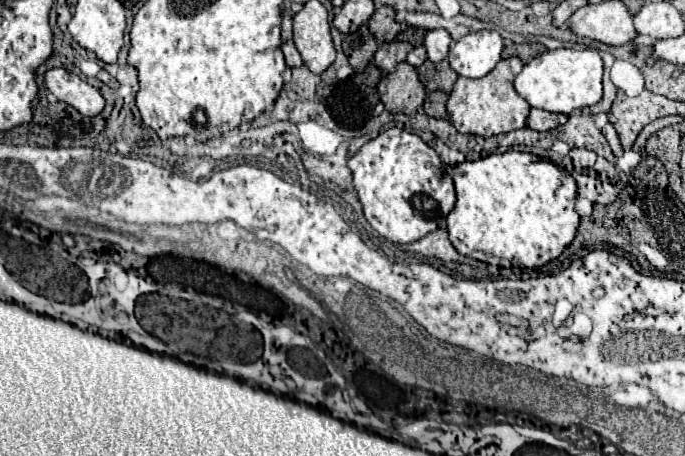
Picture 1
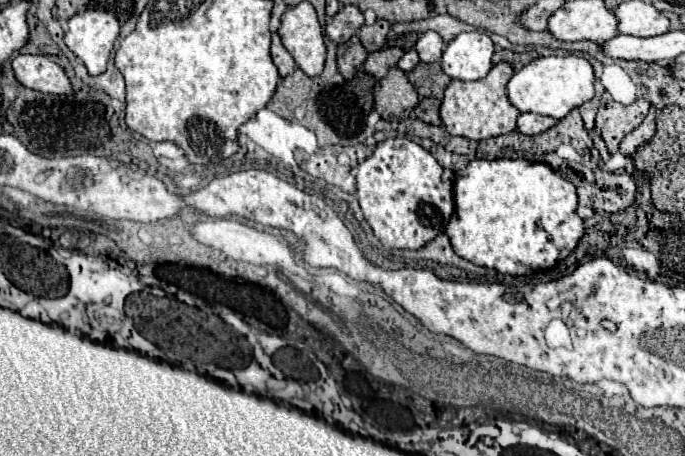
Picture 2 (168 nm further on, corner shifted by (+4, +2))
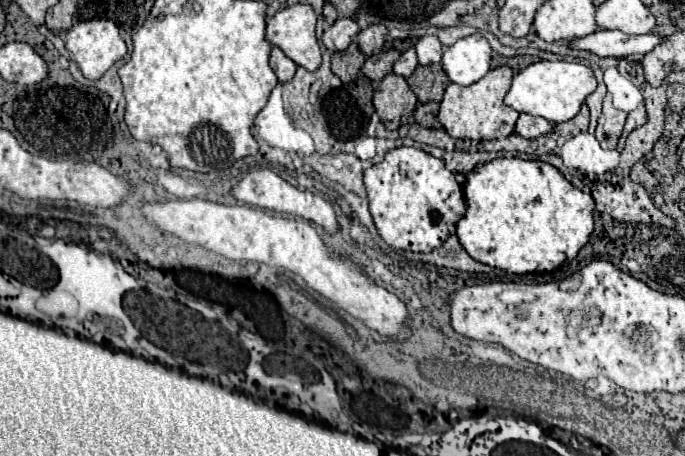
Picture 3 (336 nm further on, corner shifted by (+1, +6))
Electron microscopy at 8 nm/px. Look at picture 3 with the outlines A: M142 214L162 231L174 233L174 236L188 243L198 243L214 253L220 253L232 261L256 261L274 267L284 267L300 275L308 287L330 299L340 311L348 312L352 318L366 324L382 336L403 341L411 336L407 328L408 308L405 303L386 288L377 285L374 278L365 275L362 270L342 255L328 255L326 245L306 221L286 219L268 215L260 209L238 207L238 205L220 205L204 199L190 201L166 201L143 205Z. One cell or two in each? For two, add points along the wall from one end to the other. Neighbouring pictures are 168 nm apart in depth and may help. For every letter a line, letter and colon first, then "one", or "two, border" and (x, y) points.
A: one

